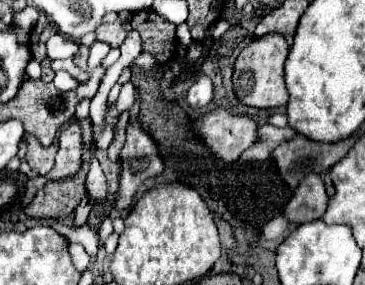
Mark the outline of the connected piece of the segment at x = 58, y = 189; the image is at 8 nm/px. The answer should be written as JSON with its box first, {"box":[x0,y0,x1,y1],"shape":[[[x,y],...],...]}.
{"box":[25,120,91,220],"shape":[[[91,120],[79,122],[85,148],[83,149],[81,170],[75,176],[67,176],[61,180],[51,180],[45,184],[43,190],[37,192],[33,202],[25,208],[25,214],[29,218],[55,218],[63,220],[75,212],[75,208],[81,202],[81,196],[86,191],[86,175],[89,170],[91,153],[89,142],[91,141]]]}

